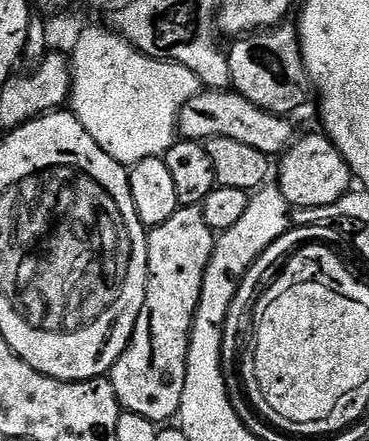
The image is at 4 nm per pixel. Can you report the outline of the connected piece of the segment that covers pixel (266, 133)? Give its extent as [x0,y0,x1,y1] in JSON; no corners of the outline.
[177,91,295,155]

